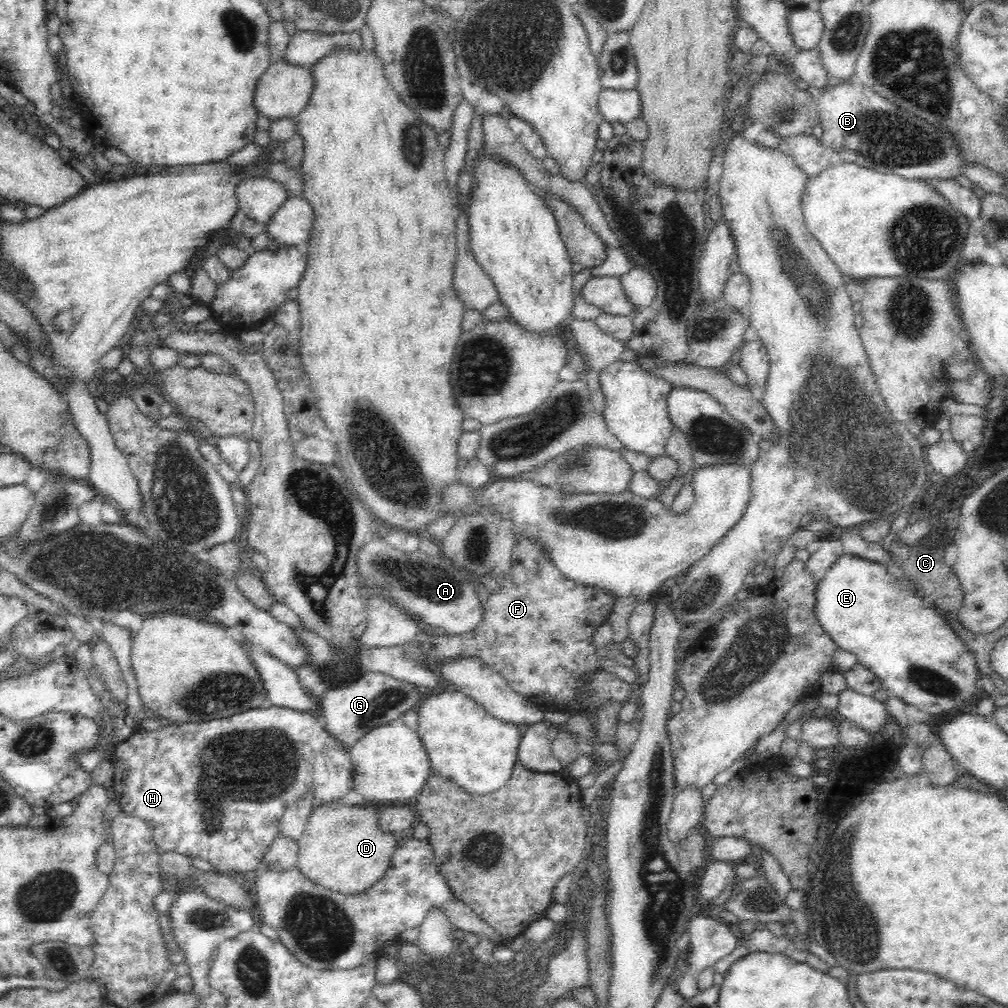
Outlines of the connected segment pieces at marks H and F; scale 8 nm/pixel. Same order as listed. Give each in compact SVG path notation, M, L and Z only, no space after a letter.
M270 704L268 707L256 707L256 710L246 710L240 714L233 714L230 718L212 718L208 722L182 722L166 723L159 729L138 729L114 747L111 763L114 765L113 788L115 802L120 809L129 816L140 818L147 824L152 833L154 844L159 854L171 853L185 854L192 858L202 858L212 864L213 872L221 874L232 873L234 876L250 874L260 866L264 854L270 848L276 835L280 833L280 820L290 804L304 794L306 790L316 790L316 805L332 802L344 797L354 787L354 766L349 754L349 748L341 742L335 734L330 733L318 712L294 710Z
M526 534L517 537L509 569L495 579L498 582L498 590L494 590L488 597L482 622L474 630L458 636L434 631L430 640L400 645L403 655L420 666L436 669L438 665L462 658L479 658L486 666L499 672L516 694L543 711L590 714L594 743L610 745L616 742L616 732L622 723L620 710L624 702L608 699L599 705L587 704L588 680L602 671L598 647L593 639L594 634L610 616L617 599L616 595L608 589L584 585L565 577L552 561L551 552L545 548L540 539L528 537Z

